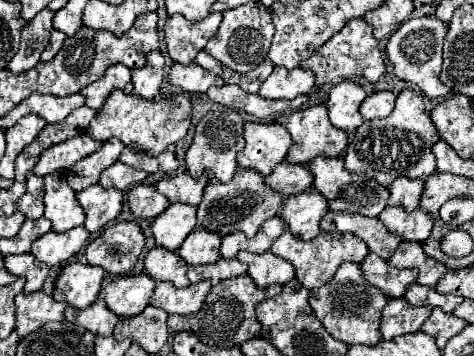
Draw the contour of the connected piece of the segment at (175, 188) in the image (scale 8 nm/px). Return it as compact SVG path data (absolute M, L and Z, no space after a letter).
M180 172L172 178L162 178L156 184L156 188L160 194L168 196L170 202L184 202L184 204L198 206L208 180L210 180L210 174L202 174L200 178L192 178L188 172Z

